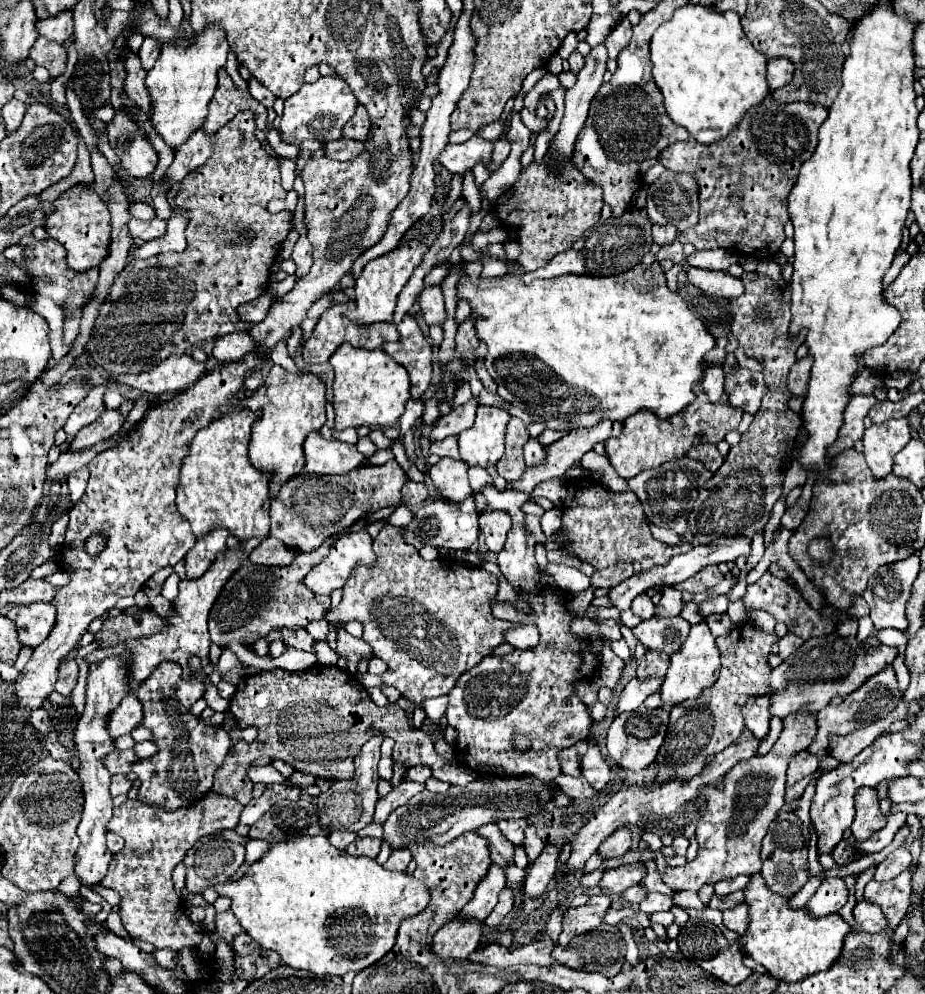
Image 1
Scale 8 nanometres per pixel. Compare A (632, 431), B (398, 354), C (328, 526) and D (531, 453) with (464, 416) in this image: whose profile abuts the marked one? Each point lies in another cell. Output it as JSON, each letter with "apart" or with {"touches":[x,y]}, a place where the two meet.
{"A":"apart","B":"apart","C":"apart","D":"apart"}

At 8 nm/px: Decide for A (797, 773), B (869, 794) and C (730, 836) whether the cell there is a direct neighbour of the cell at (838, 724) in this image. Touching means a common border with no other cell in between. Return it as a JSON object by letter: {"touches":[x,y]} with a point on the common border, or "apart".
{"A":{"touches":[811,754]},"B":"apart","C":{"touches":[816,731]}}

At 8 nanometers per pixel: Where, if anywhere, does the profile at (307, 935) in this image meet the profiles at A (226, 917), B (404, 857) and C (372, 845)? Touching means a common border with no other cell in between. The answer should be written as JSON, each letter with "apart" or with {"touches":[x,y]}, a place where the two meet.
{"A":{"touches":[237,919]},"B":{"touches":[392,870]},"C":{"touches":[358,855]}}

